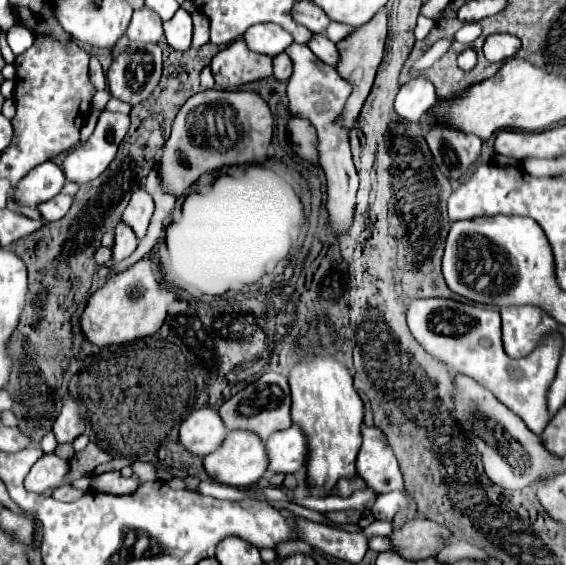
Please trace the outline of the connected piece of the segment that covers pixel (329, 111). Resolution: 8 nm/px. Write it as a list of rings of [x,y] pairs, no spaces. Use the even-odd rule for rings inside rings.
[[[292,43],[286,49],[286,53],[290,55],[292,65],[294,65],[292,77],[288,79],[290,109],[294,115],[302,115],[310,119],[310,123],[314,123],[318,131],[320,167],[326,173],[326,187],[328,187],[328,199],[326,199],[328,221],[330,221],[330,227],[336,231],[336,235],[342,235],[352,225],[354,207],[356,207],[356,189],[358,189],[358,175],[352,163],[352,155],[350,155],[348,133],[344,127],[340,127],[340,123],[336,123],[336,117],[342,113],[342,107],[350,95],[350,83],[346,83],[332,65],[322,63],[308,49],[308,45]]]

